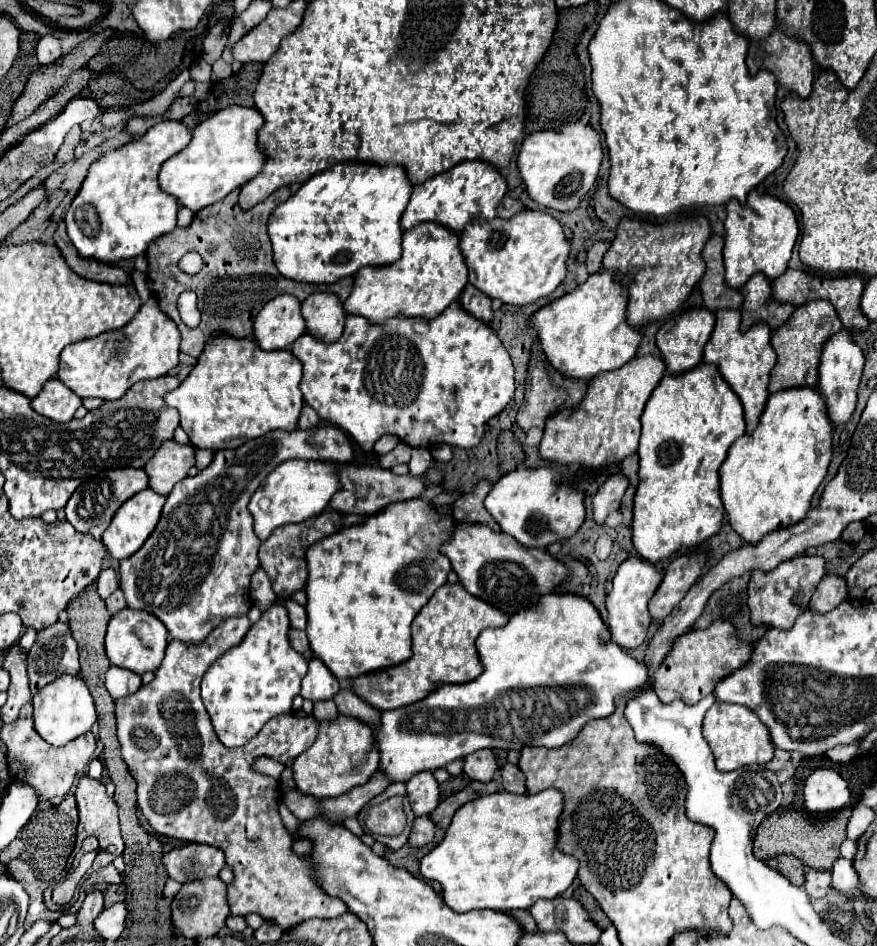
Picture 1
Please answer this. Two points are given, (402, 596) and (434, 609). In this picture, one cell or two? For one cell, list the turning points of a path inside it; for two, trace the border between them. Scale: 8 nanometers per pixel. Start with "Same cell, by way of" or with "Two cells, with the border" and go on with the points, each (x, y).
Two cells, with the border (409, 658), (412, 656), (411, 626), (413, 620), (423, 609), (423, 606), (429, 602), (431, 596), (443, 584), (447, 583)

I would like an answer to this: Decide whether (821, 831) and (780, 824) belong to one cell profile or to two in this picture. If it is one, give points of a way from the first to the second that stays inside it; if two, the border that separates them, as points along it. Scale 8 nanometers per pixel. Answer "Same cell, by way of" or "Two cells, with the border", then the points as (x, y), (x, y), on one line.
Same cell, by way of (801, 830)

